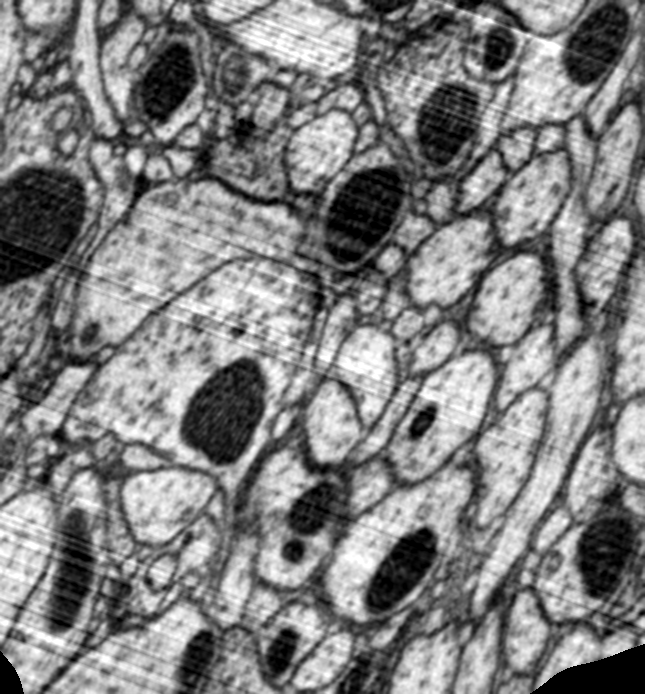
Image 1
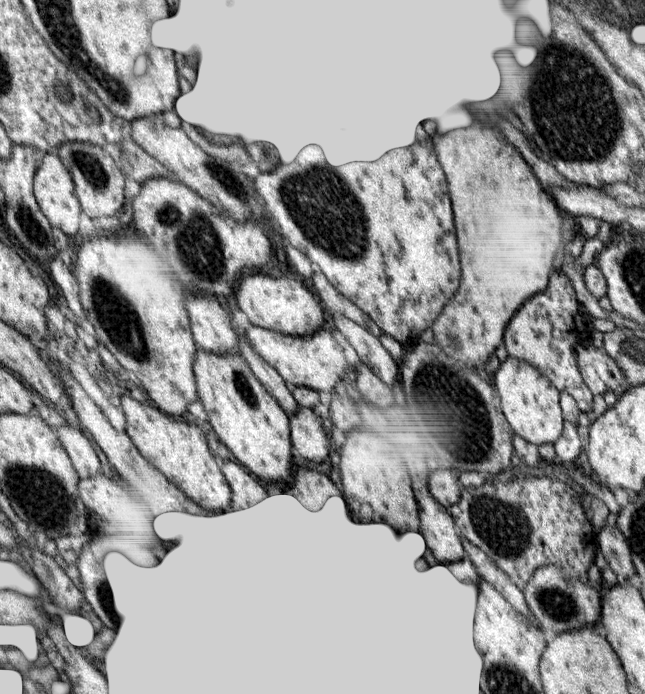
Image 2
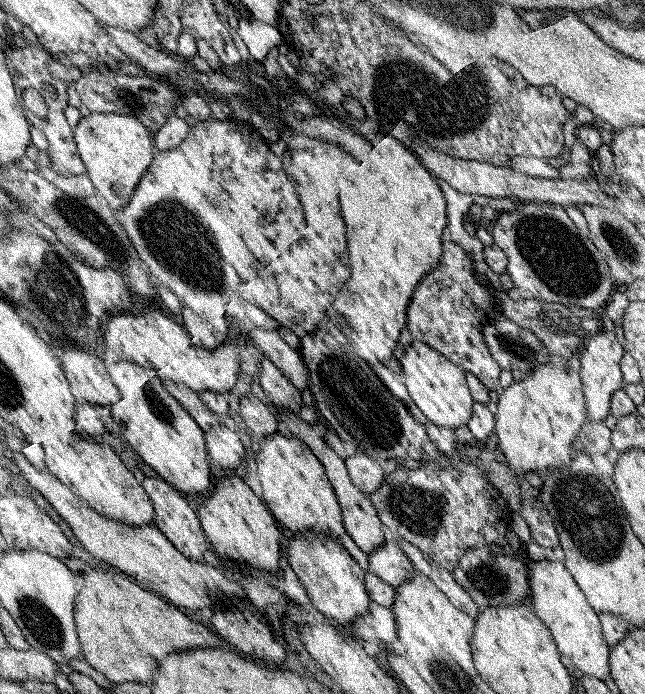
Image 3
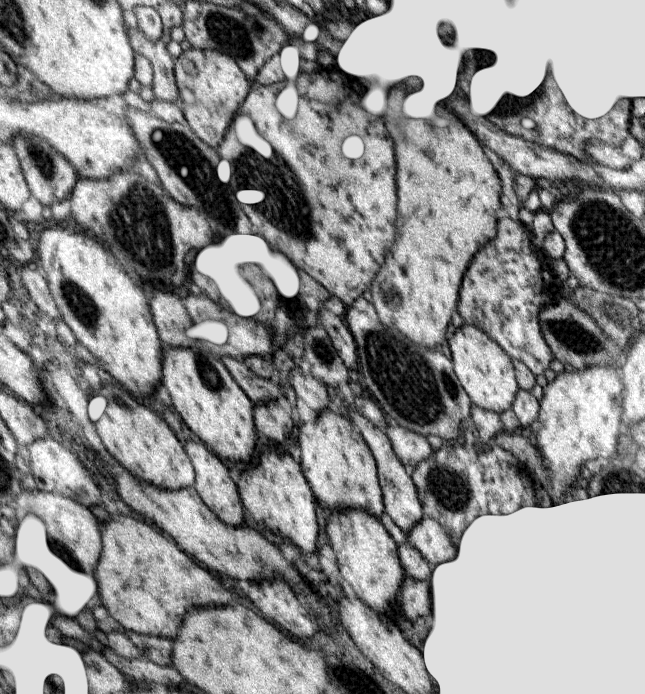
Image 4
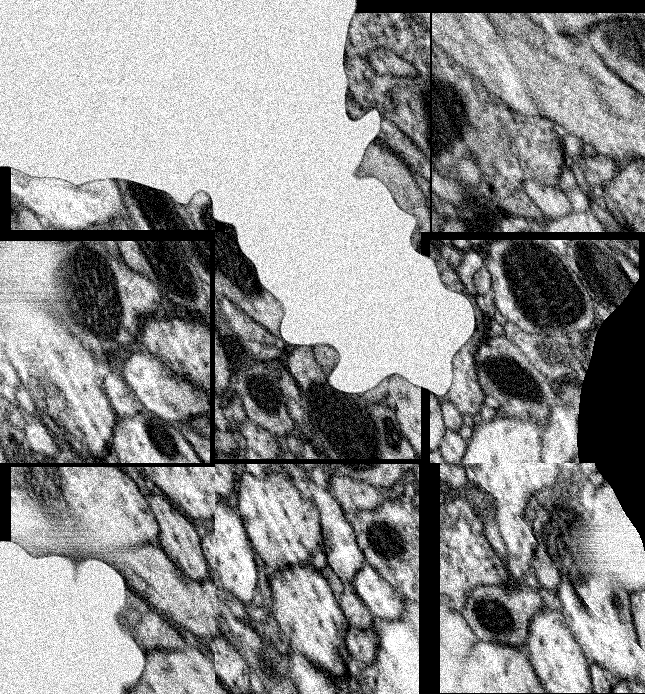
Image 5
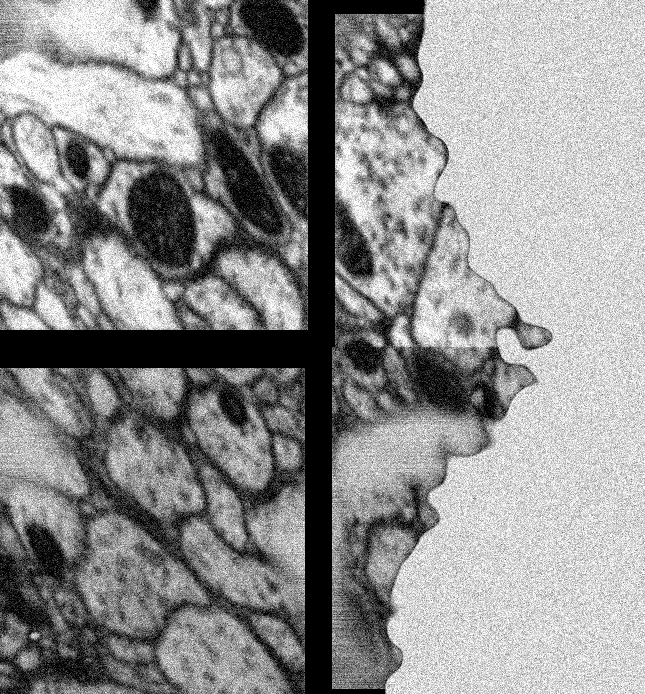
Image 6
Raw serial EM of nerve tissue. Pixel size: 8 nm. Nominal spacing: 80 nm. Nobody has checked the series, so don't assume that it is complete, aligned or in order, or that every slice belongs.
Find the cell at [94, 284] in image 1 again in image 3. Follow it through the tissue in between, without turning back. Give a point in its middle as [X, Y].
[394, 212]

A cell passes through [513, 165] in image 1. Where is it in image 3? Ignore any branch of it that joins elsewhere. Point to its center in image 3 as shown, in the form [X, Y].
[390, 563]

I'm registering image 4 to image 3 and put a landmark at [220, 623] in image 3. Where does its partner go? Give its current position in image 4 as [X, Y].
[251, 589]

